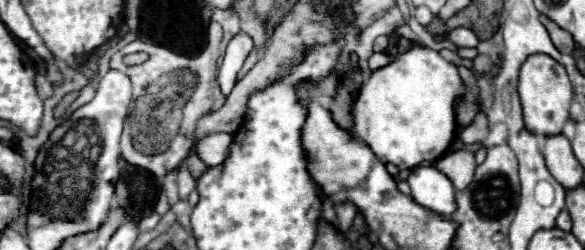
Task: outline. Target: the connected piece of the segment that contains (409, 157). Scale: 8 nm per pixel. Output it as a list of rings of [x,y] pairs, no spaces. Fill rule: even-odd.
[[[412,46],[408,52],[400,54],[388,66],[370,74],[370,78],[360,88],[360,94],[354,102],[354,134],[358,134],[376,154],[382,164],[396,164],[400,170],[416,168],[420,162],[434,162],[446,152],[454,138],[456,118],[454,118],[454,100],[466,94],[466,86],[458,74],[456,64],[446,62],[438,52],[430,48]]]

